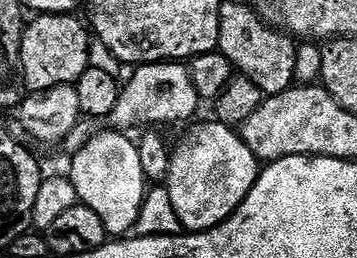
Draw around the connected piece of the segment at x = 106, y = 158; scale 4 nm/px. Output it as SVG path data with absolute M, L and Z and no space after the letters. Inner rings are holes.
M95 131L94 137L79 152L73 153L71 160L74 161L70 164L68 178L72 182L72 186L76 186L76 194L79 201L85 204L88 210L96 210L96 214L100 214L100 222L104 222L104 230L107 237L122 238L134 232L137 218L140 217L142 203L145 202L148 181L144 174L144 169L140 166L137 143L133 139L130 141L126 137L129 135L123 134L121 131L105 131Z

